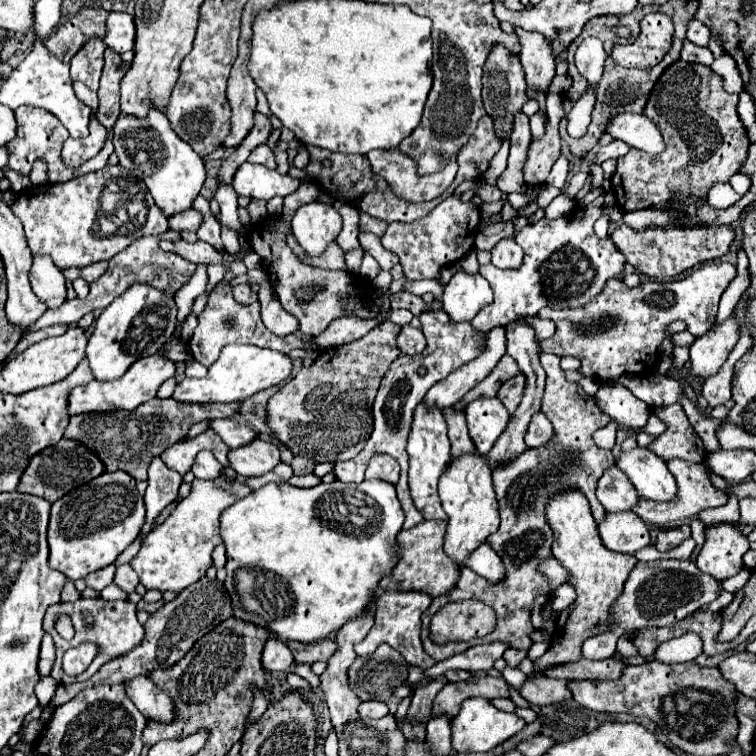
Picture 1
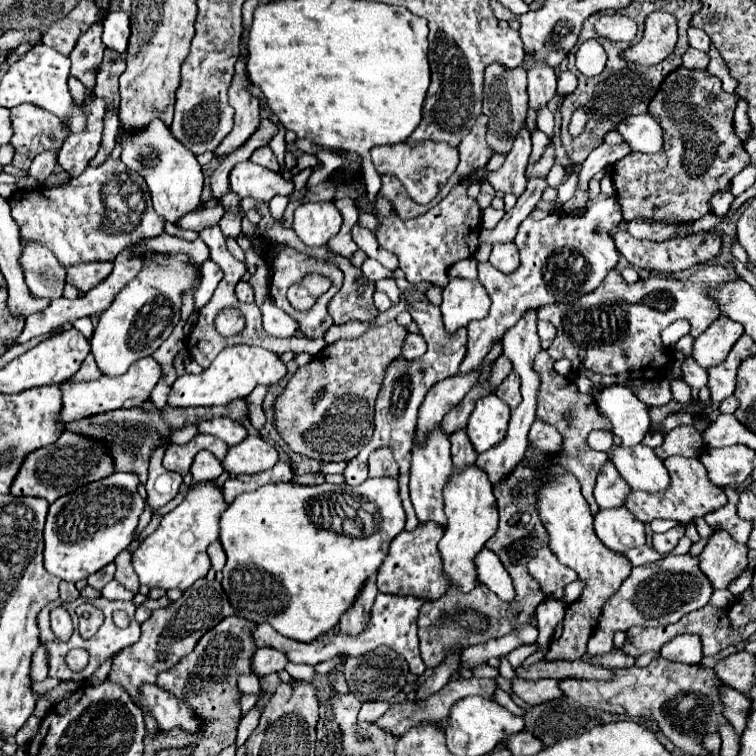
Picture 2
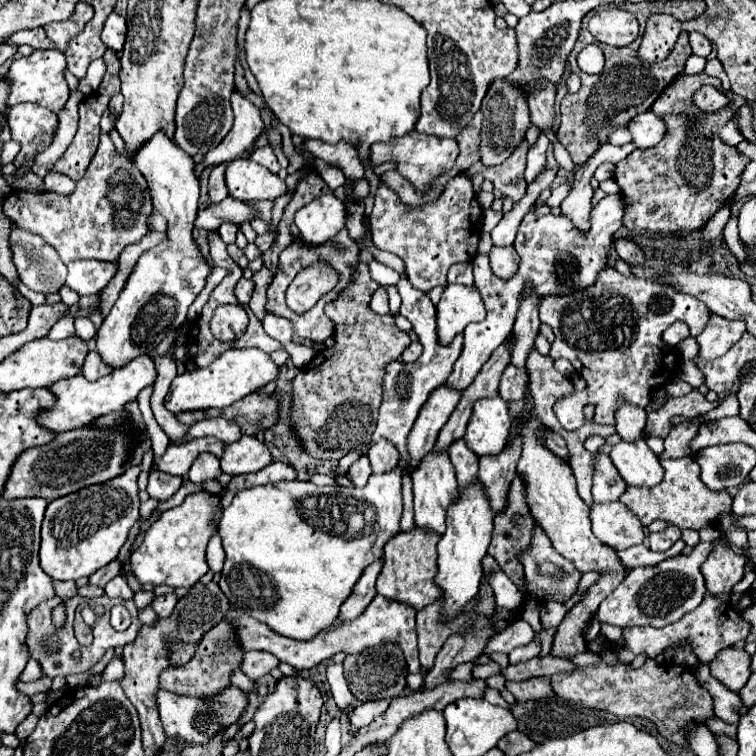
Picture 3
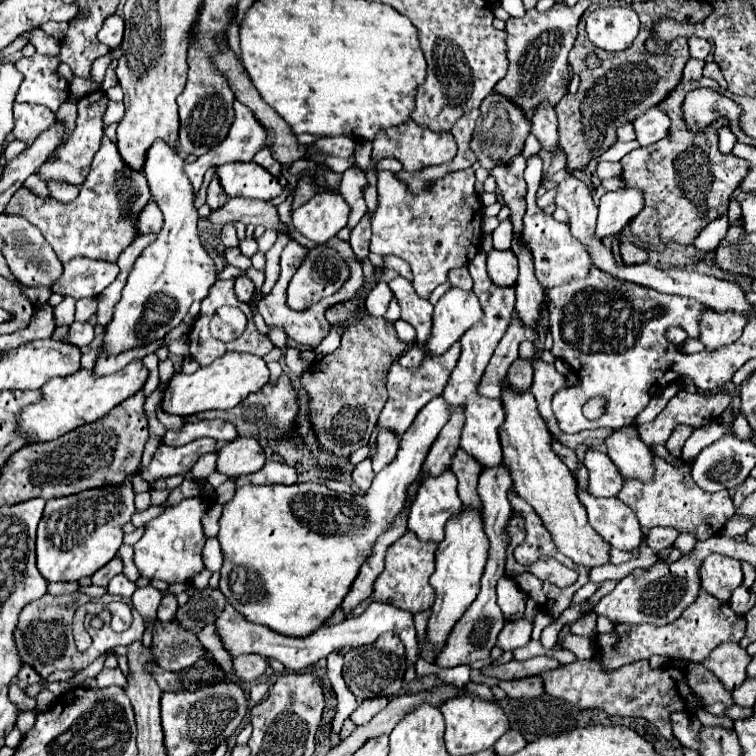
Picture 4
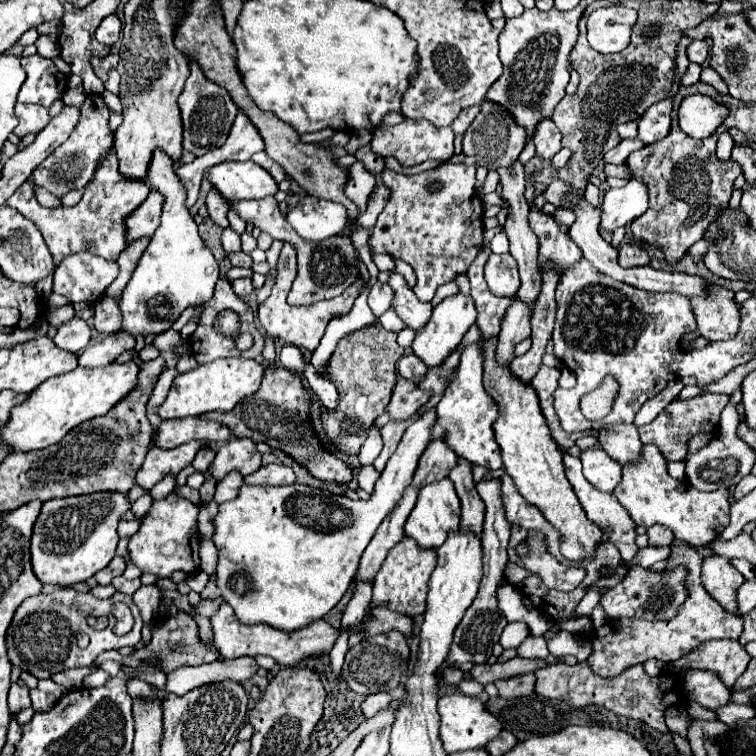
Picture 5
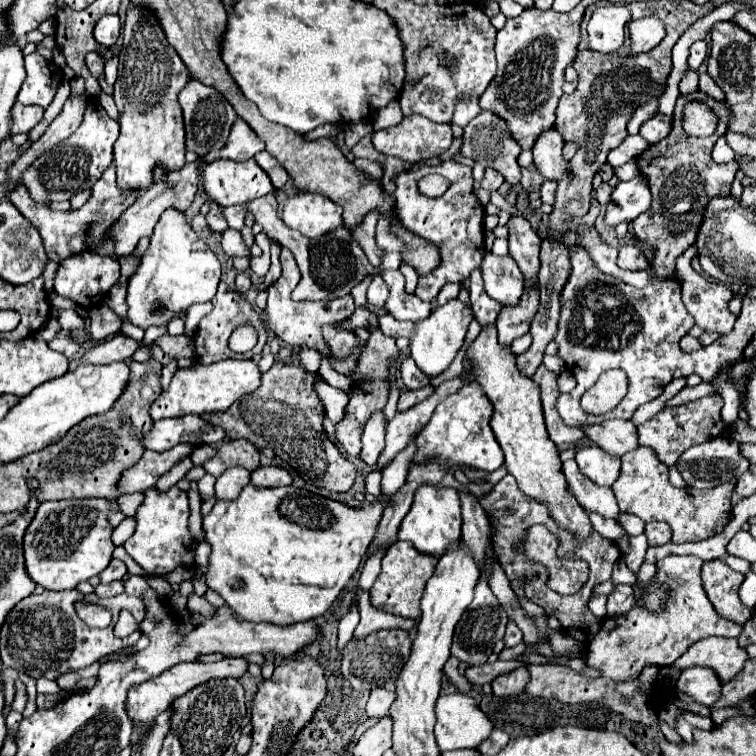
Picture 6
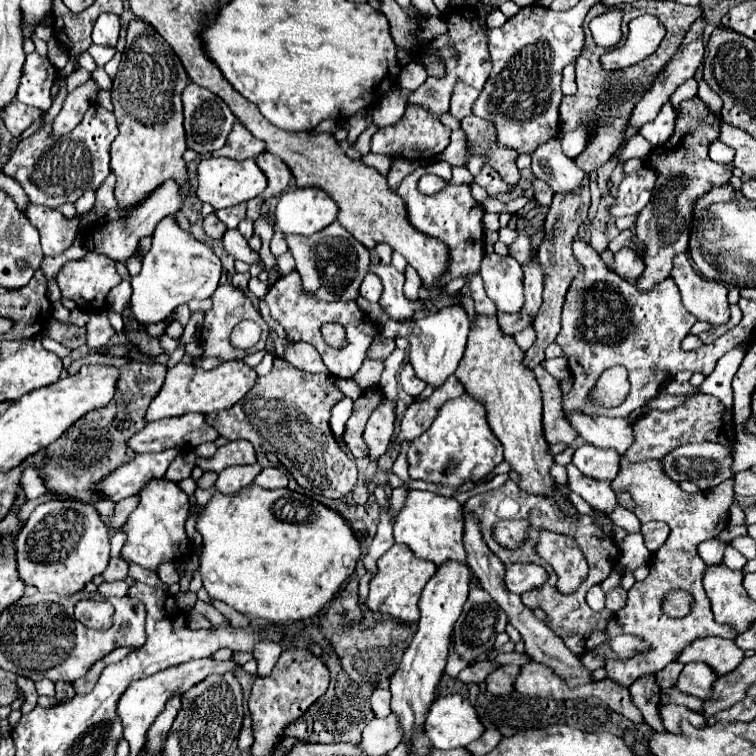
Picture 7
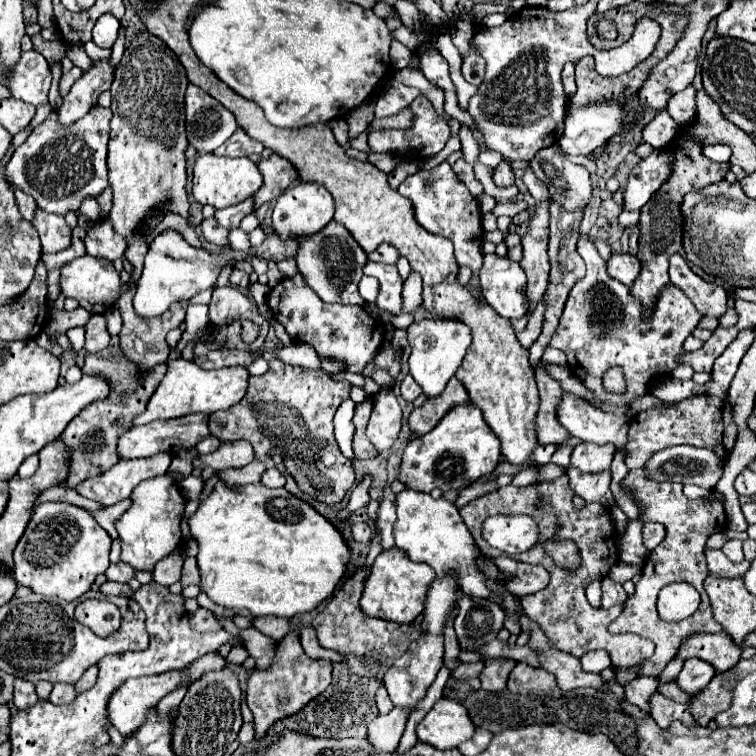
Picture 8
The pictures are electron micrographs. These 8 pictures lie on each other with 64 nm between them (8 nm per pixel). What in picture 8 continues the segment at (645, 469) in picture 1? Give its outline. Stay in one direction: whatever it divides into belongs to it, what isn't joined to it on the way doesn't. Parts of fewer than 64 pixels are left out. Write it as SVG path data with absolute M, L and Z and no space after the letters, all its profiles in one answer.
M570 392L562 394L558 422L582 442L614 444L620 452L624 452L624 444L628 444L626 416L614 416L596 410L588 402L580 400L580 396L574 396Z

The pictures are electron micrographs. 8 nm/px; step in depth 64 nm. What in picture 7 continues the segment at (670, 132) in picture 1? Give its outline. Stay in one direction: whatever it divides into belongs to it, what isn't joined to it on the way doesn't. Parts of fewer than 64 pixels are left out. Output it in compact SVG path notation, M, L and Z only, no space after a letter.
M698 96L684 100L678 106L674 134L666 144L654 148L646 158L646 164L654 168L658 178L652 192L652 202L636 218L636 238L646 246L646 270L636 284L640 290L648 290L670 276L672 258L688 250L696 200L708 194L714 186L726 186L732 178L732 164L716 164L708 156L710 144L720 136L720 124L722 116L714 122L706 112L706 104Z

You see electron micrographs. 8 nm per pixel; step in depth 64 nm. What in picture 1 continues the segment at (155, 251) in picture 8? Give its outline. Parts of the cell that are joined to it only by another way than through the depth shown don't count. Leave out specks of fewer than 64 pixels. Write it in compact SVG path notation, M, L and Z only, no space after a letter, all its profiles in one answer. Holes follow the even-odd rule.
M152 106L148 110L148 116L144 118L120 114L114 124L112 142L114 152L120 158L120 164L134 172L134 176L140 176L140 180L144 180L156 204L164 210L166 216L188 210L192 206L192 200L198 196L206 180L206 168L202 158L196 156L196 152L192 152L190 144L184 144L180 136L172 132L172 126L168 124L164 112ZM134 284L118 296L98 318L86 346L86 360L96 380L108 382L120 378L136 360L152 356L172 336L176 328L176 304L170 294L156 288Z

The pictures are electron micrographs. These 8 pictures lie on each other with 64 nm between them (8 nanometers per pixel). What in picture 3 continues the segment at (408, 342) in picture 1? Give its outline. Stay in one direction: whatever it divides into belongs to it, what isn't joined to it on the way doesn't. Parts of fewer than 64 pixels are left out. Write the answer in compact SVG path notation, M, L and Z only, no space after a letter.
M412 340L410 346L402 352L402 362L414 362L418 360L422 354L422 348L420 348L420 340Z

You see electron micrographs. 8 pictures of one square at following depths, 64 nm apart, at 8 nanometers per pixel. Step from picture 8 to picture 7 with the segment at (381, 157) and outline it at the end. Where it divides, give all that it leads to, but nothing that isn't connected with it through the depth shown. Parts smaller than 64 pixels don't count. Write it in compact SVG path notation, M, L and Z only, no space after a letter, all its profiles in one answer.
M366 154L362 156L362 162L372 166L374 170L378 170L382 176L388 174L388 168L390 168L390 158L388 156L380 156L380 154Z

